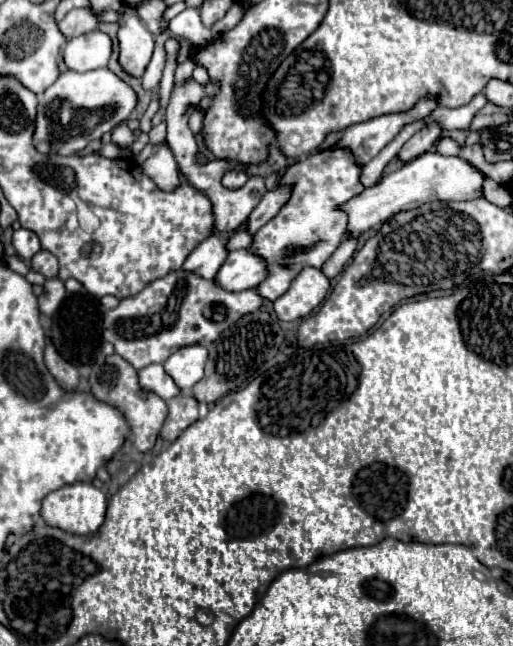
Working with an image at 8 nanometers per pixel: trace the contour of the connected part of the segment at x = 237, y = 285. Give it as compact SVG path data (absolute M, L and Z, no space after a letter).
M235 250L229 252L221 272L217 272L213 282L227 292L241 292L245 288L257 286L265 274L265 262L261 258L253 256L249 250Z

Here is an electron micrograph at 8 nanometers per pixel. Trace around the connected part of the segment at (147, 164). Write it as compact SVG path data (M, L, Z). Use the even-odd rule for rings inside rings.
M161 144L157 152L141 164L141 168L157 184L157 188L165 192L171 192L181 184L177 162L167 144Z

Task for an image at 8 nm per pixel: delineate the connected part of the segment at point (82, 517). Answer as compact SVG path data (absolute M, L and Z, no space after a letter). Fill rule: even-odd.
M79 482L73 486L65 486L61 490L55 490L45 496L41 516L49 526L61 528L69 534L87 536L89 532L95 532L101 526L101 520L105 520L105 508L107 508L107 496L95 488L89 482Z

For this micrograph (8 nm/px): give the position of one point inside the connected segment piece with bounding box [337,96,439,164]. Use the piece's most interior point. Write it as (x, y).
(365, 140)

